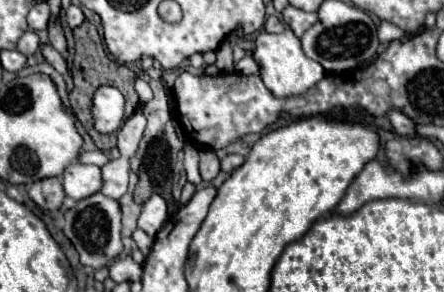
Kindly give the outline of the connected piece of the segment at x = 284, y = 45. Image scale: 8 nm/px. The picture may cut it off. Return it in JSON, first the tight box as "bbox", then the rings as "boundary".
{"bbox":[253,27,325,97],"boundary":[[[287,27],[283,33],[271,35],[261,31],[255,39],[255,51],[253,51],[253,59],[259,65],[259,75],[265,83],[265,87],[275,95],[275,97],[293,97],[293,95],[303,95],[307,93],[313,85],[317,85],[323,77],[325,77],[325,69],[309,59],[303,49],[301,49],[301,41],[295,37],[295,33],[291,33],[291,29]]]}

